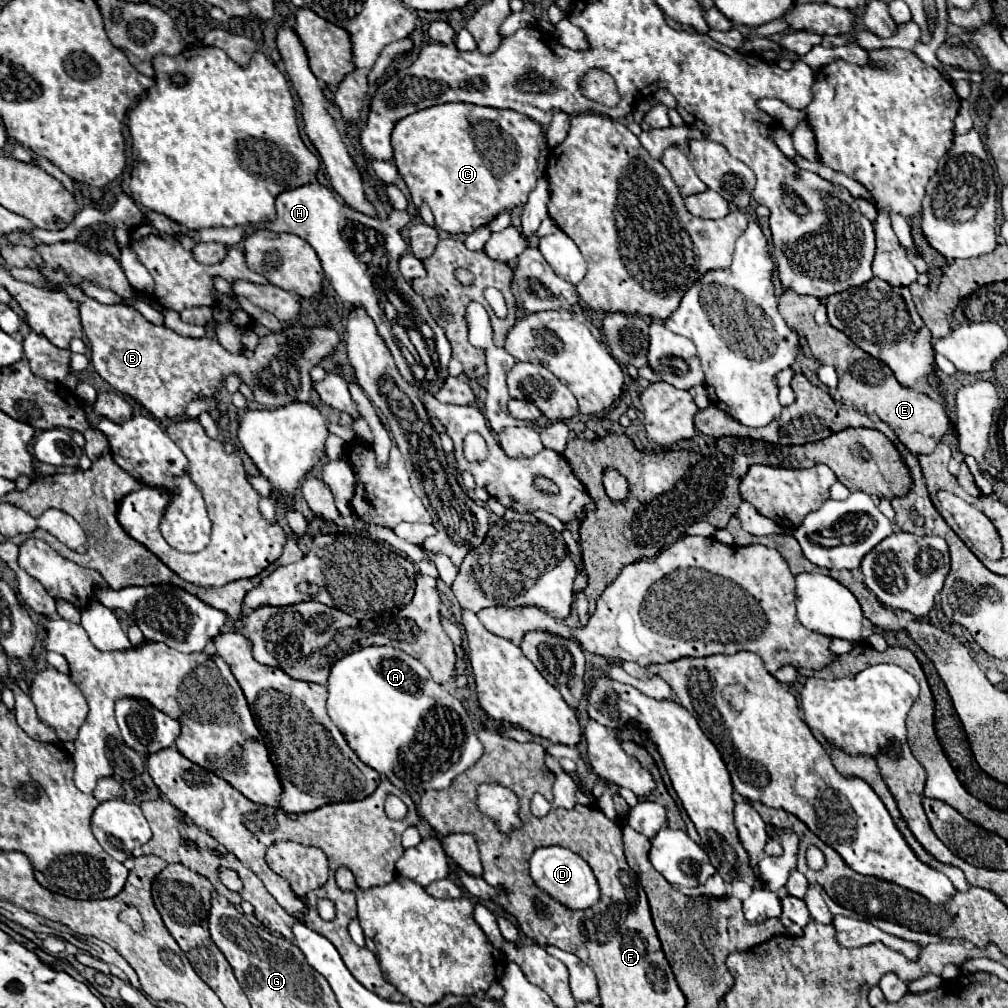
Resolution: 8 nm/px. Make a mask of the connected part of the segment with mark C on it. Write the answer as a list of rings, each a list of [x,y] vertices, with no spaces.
[[[438,104],[426,110],[414,112],[402,118],[396,128],[392,130],[392,148],[394,148],[394,162],[400,170],[402,180],[406,182],[412,204],[420,210],[426,202],[436,218],[436,228],[448,234],[470,234],[478,226],[488,224],[498,212],[506,208],[516,208],[526,202],[530,190],[534,190],[538,176],[538,152],[546,144],[544,128],[514,110],[502,108],[488,108],[476,104]]]

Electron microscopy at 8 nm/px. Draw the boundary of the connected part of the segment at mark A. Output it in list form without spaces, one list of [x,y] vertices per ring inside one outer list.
[[[368,646],[340,658],[328,676],[326,710],[356,756],[414,800],[426,790],[448,788],[484,752],[464,706],[430,678],[430,672],[420,660],[392,646]]]

